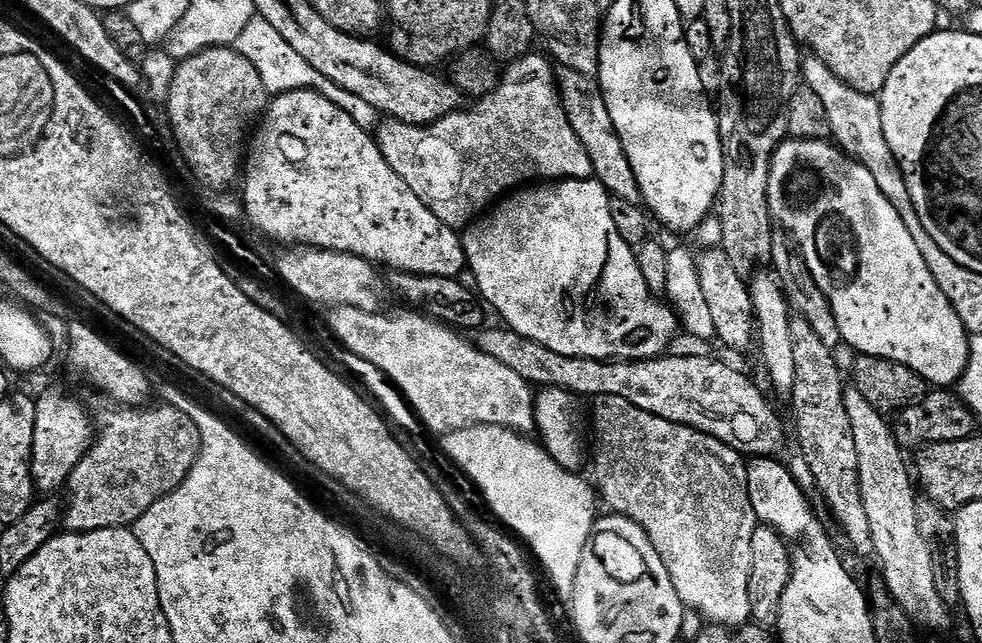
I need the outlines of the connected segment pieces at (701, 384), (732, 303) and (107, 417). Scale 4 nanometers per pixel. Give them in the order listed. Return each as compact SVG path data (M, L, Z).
M488 326L477 331L474 336L476 347L490 354L490 358L498 358L502 366L514 370L514 374L519 374L527 384L537 389L561 388L581 398L626 398L626 402L638 406L638 410L646 410L646 414L654 414L658 418L666 418L670 422L678 422L682 426L690 426L718 438L718 442L730 446L745 458L772 456L784 444L784 428L755 382L720 360L711 360L708 356L672 356L673 354L665 354L655 360L574 358L566 354L554 354L554 350L518 334L513 328L499 327Z
M709 247L695 257L698 281L701 282L703 297L714 322L715 339L728 348L744 352L754 344L754 317L752 314L752 293L741 273L730 262L730 258L719 247Z
M107 398L101 399L101 401L101 404L96 408L96 412L94 408L94 424L98 431L95 433L86 455L78 462L78 466L74 466L74 470L70 474L66 485L68 504L66 500L62 508L62 524L69 532L93 532L94 530L126 528L135 525L136 520L142 518L142 514L146 514L146 510L150 510L150 506L154 506L154 502L166 498L171 492L178 490L178 486L182 486L182 482L190 474L190 470L200 453L200 431L198 430L198 426L181 408L167 402L160 402L157 408L152 408L153 406L121 406Z

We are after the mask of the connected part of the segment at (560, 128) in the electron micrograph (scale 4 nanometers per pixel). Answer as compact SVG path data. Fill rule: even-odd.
M529 54L521 57L520 60L509 63L503 69L498 87L490 94L479 97L473 103L476 104L473 108L467 108L467 106L461 107L450 115L443 116L441 120L436 120L432 124L425 124L423 126L419 124L407 124L401 120L393 120L391 118L385 119L379 125L374 139L379 144L380 152L386 158L386 162L394 170L394 174L398 174L402 178L402 182L406 182L406 186L410 186L410 190L414 190L414 194L418 194L420 201L443 222L446 228L455 228L457 230L467 229L468 225L473 223L485 209L495 205L505 194L511 193L513 190L519 189L529 182L593 179L590 154L586 154L586 146L582 146L582 142L578 142L578 134L574 134L574 126L570 126L570 118L566 114L563 102L560 101L560 94L557 88L558 76L554 71L553 61L547 55L544 56Z

